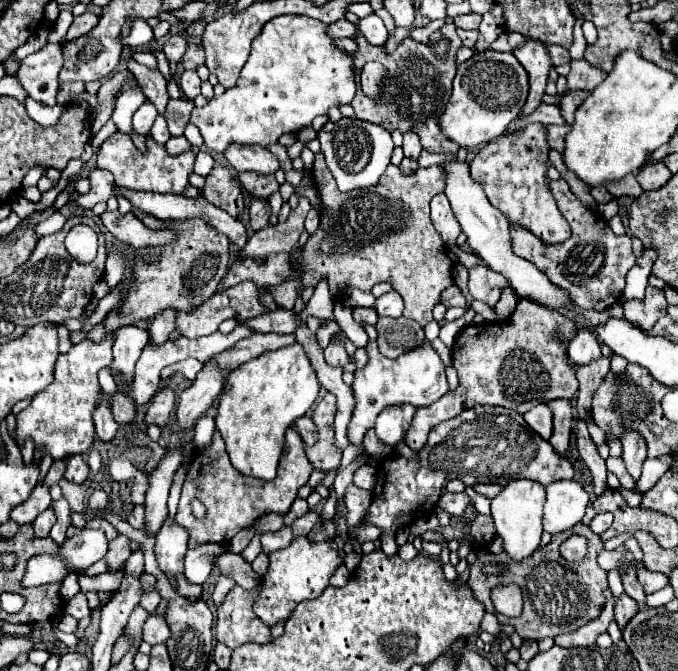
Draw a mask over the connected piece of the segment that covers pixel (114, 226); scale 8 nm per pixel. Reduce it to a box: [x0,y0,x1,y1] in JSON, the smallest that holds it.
[101,210,171,248]

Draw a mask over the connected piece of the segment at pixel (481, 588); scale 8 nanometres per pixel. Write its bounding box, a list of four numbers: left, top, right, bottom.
[469,522,607,640]

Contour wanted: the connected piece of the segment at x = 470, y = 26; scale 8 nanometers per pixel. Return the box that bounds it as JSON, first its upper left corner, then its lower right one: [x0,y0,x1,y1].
[453,12,481,30]

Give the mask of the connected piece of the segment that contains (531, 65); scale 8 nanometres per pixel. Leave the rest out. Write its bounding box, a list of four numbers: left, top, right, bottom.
[513,38,551,114]

